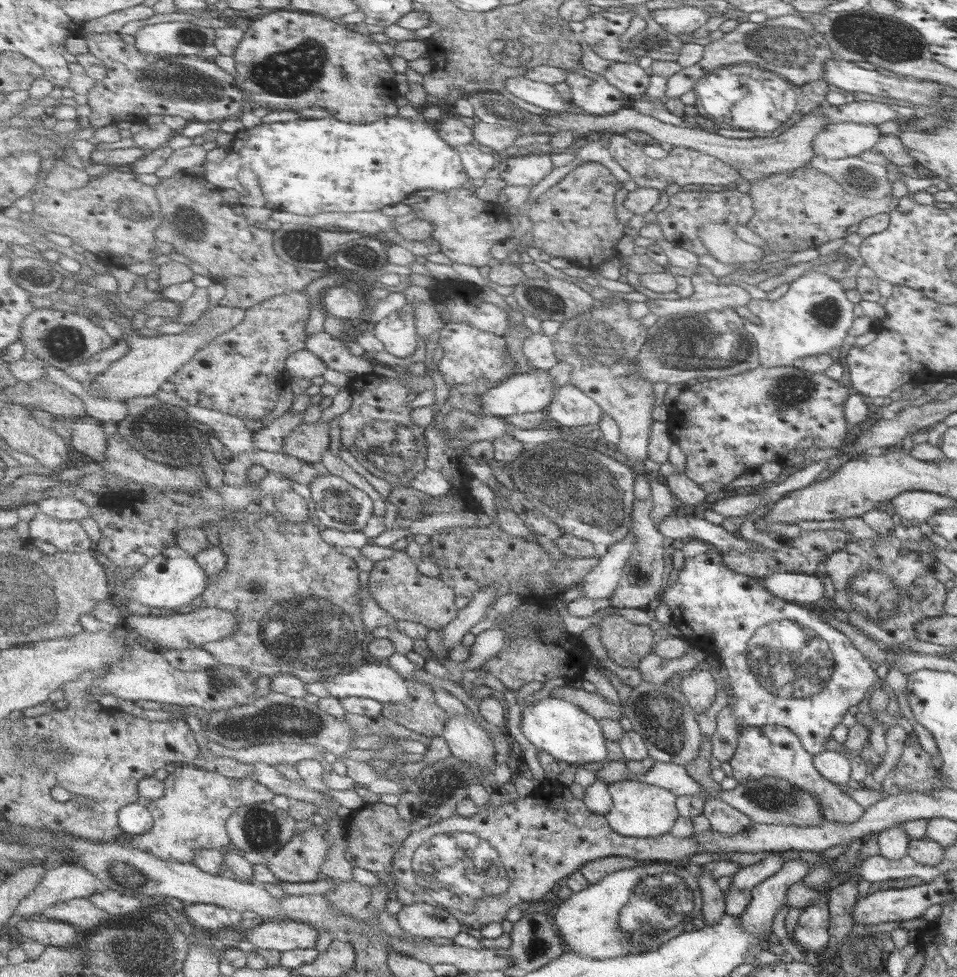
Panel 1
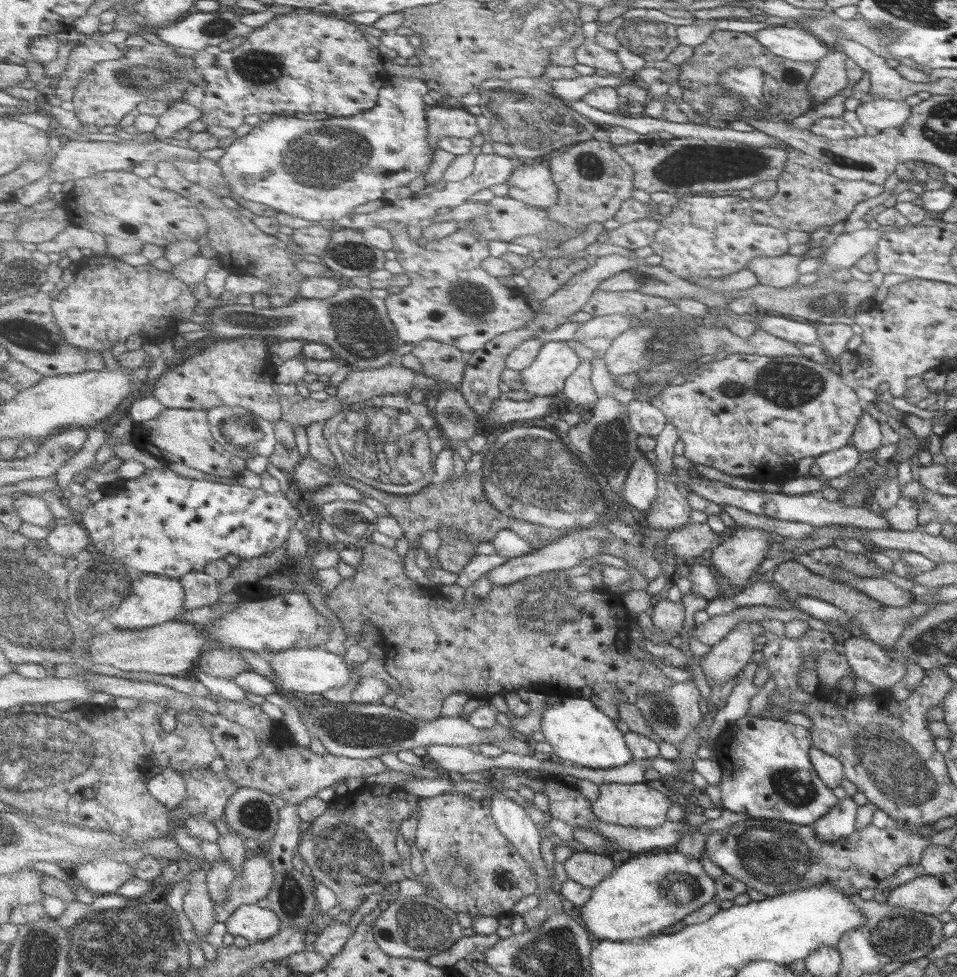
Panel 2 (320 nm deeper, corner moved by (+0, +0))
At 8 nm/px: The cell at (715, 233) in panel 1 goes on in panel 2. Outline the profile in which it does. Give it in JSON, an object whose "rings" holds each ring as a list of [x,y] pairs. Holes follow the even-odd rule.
{"rings":[[[786,255],[776,257],[758,257],[748,263],[746,269],[756,274],[760,285],[774,288],[786,288],[797,285],[801,274],[798,265],[804,257]]]}

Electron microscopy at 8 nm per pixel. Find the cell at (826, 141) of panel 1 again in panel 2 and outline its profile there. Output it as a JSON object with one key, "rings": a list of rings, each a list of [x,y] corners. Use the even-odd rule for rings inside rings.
{"rings":[[[872,99],[860,105],[855,112],[864,126],[873,126],[881,131],[902,126],[911,110],[905,100]]]}

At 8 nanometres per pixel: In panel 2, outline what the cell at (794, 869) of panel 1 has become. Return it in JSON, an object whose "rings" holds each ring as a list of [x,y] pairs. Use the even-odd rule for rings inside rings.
{"rings":[[[852,798],[840,800],[825,817],[812,825],[817,837],[823,841],[833,841],[853,833],[856,829],[857,808]]]}

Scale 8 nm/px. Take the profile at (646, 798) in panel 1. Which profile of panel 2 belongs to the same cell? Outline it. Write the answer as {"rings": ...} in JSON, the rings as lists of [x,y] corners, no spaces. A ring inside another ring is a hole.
{"rings":[[[607,783],[601,785],[602,796],[594,803],[595,814],[608,824],[620,824],[629,827],[656,828],[668,822],[668,812],[672,808],[672,798],[669,798],[645,783]]]}

